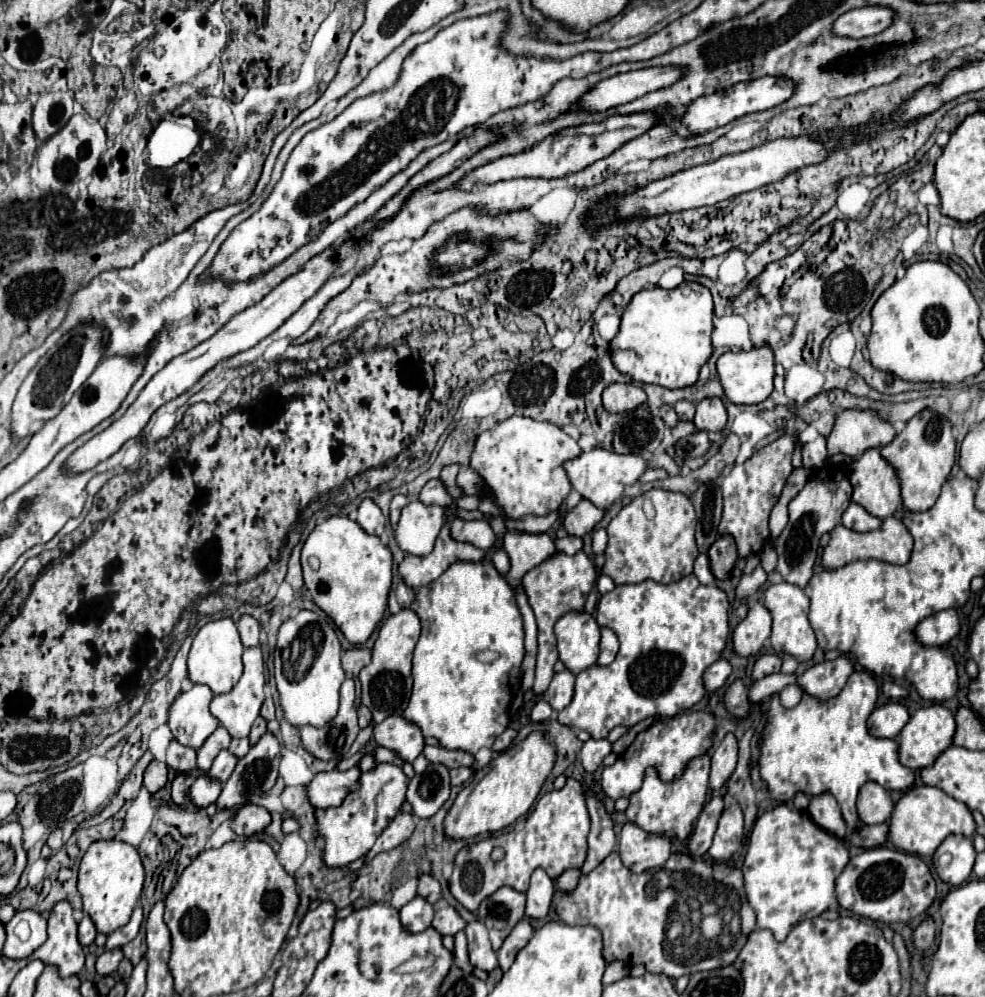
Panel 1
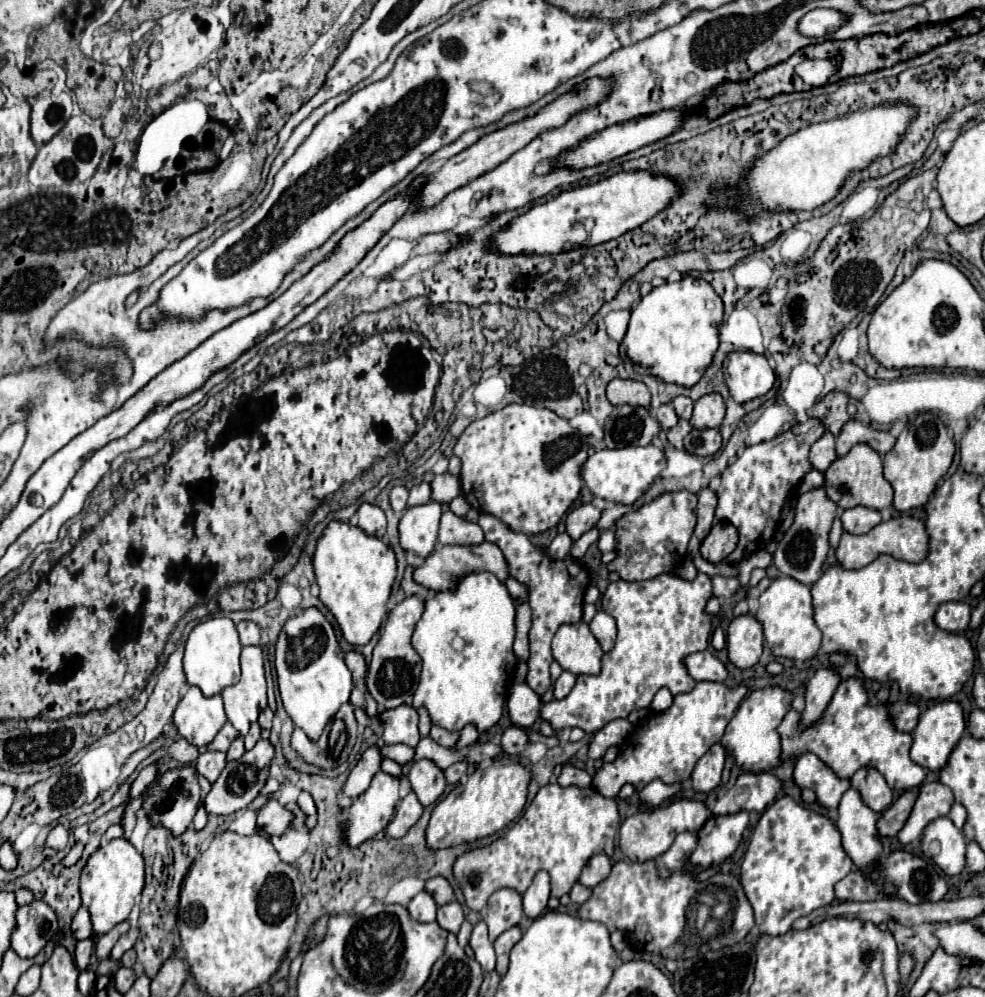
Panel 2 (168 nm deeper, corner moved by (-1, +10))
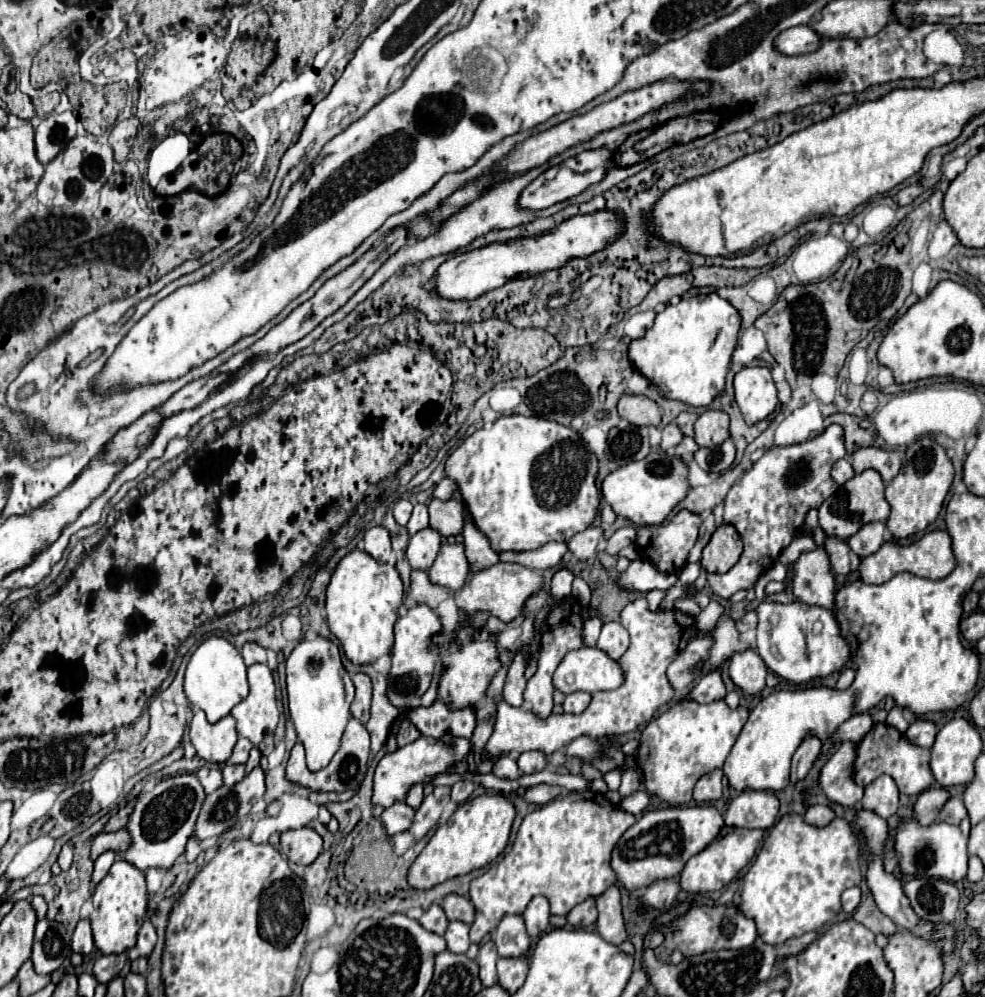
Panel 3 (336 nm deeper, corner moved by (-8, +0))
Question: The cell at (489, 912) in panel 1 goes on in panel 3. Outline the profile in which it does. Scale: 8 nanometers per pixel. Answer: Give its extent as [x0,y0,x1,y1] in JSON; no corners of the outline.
[491,915,531,957]

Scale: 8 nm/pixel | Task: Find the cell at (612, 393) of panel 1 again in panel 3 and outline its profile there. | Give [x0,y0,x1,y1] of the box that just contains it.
[619,395,661,425]

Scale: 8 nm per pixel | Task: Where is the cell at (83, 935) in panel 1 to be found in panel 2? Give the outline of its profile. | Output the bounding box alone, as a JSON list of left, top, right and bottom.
[72,907,94,941]

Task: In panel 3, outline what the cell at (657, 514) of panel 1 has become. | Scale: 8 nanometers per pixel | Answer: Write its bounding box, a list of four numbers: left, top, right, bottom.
[635,511,701,573]

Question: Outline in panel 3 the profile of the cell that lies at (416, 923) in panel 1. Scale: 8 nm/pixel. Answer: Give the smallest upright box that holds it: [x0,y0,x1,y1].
[419,905,449,935]

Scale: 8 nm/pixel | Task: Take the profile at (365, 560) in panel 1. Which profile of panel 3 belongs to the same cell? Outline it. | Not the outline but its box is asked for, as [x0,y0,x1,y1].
[327,549,403,663]

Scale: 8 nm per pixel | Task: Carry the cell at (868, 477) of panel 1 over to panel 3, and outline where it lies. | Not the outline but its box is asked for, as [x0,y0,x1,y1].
[819,469,889,541]

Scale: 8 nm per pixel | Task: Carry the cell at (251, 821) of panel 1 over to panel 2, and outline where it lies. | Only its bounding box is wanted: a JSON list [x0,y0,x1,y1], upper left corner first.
[256,797,292,835]

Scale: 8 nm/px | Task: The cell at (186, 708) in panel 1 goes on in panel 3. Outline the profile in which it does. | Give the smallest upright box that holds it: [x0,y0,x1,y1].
[189,709,237,765]

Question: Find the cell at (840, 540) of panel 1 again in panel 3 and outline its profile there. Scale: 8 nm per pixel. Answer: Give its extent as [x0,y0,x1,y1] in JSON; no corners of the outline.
[859,531,957,585]

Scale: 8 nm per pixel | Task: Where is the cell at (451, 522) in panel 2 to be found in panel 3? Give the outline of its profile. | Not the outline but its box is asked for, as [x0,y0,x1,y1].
[427,543,469,593]

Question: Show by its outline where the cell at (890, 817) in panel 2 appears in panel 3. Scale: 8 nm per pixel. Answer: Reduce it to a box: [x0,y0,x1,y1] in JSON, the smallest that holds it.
[915,787,949,825]

